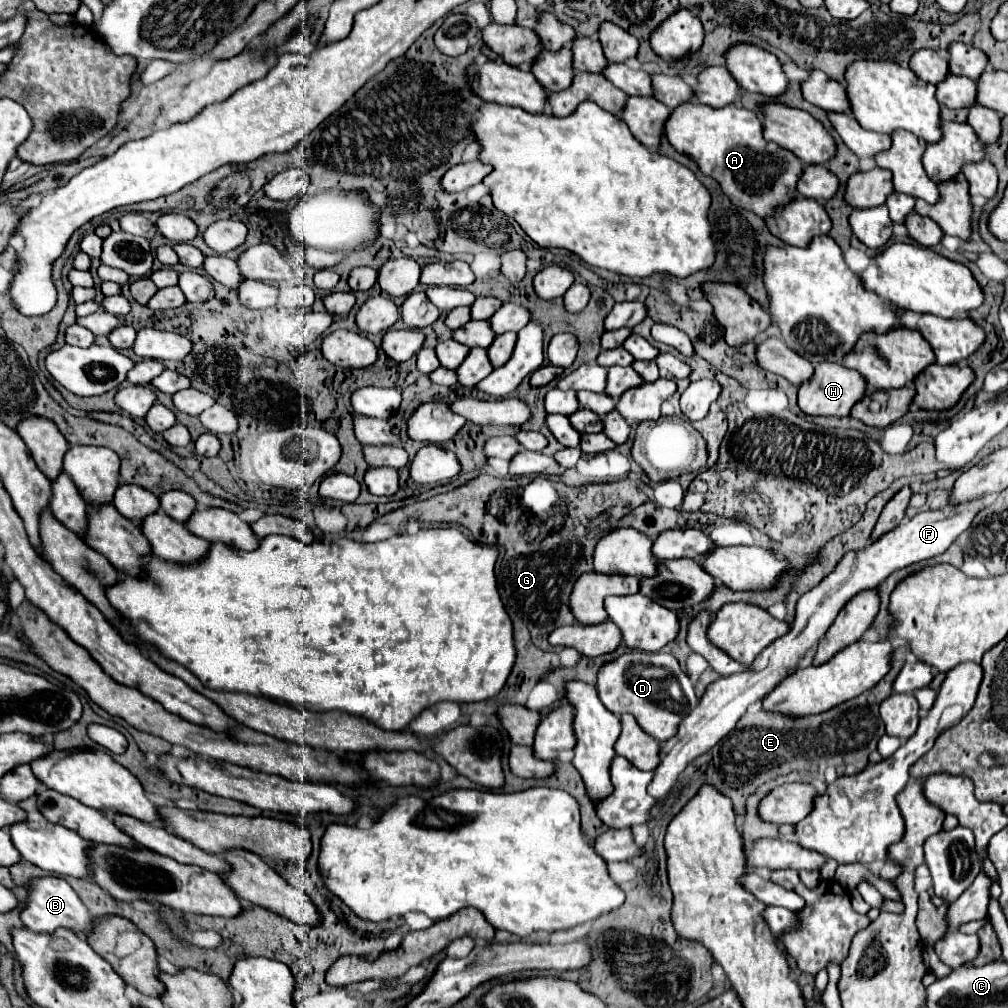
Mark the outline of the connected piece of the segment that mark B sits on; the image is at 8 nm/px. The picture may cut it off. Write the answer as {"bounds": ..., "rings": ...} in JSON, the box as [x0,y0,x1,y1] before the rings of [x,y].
{"bounds":[21,876,93,938],"rings":[[[55,876],[33,880],[29,890],[29,902],[21,912],[21,920],[31,932],[39,932],[39,934],[53,934],[57,928],[67,928],[77,936],[85,938],[93,930],[93,916],[83,906],[75,890],[63,878],[55,878]]]}

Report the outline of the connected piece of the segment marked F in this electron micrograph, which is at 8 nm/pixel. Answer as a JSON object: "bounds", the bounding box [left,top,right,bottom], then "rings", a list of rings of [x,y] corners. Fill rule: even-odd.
{"bounds":[647,494,997,798],"rings":[[[985,494],[975,500],[969,500],[967,504],[955,504],[949,510],[919,512],[915,518],[903,520],[893,532],[887,532],[877,542],[869,544],[865,550],[847,552],[837,564],[837,568],[819,586],[815,586],[813,590],[809,590],[807,594],[799,598],[797,614],[793,622],[795,626],[789,630],[789,634],[775,640],[771,646],[767,646],[761,652],[761,656],[751,664],[751,670],[743,674],[723,676],[707,688],[697,708],[691,710],[691,714],[683,718],[679,726],[679,734],[661,746],[661,764],[655,770],[655,778],[647,786],[647,792],[653,798],[667,796],[673,784],[677,782],[679,774],[685,770],[685,766],[693,758],[711,750],[723,736],[727,736],[735,728],[737,720],[745,714],[749,704],[757,702],[757,698],[767,696],[791,670],[799,666],[803,656],[825,636],[827,628],[837,618],[837,614],[847,604],[847,600],[851,600],[857,592],[865,588],[879,586],[881,582],[885,582],[885,578],[891,572],[899,568],[905,568],[905,566],[911,566],[911,564],[917,564],[917,562],[923,562],[923,560],[929,560],[947,552],[953,540],[971,526],[973,516],[977,516],[979,510],[987,508],[995,498],[997,494]]]}

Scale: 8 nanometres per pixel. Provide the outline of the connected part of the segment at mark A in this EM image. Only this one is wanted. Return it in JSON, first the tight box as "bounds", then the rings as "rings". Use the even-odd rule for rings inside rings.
{"bounds":[665,104,803,218],"rings":[[[681,104],[671,112],[665,136],[677,152],[691,156],[705,176],[715,178],[737,208],[755,212],[759,218],[769,218],[777,206],[789,204],[803,174],[803,162],[779,144],[769,144],[763,138],[761,118],[741,104],[725,108]]]}

